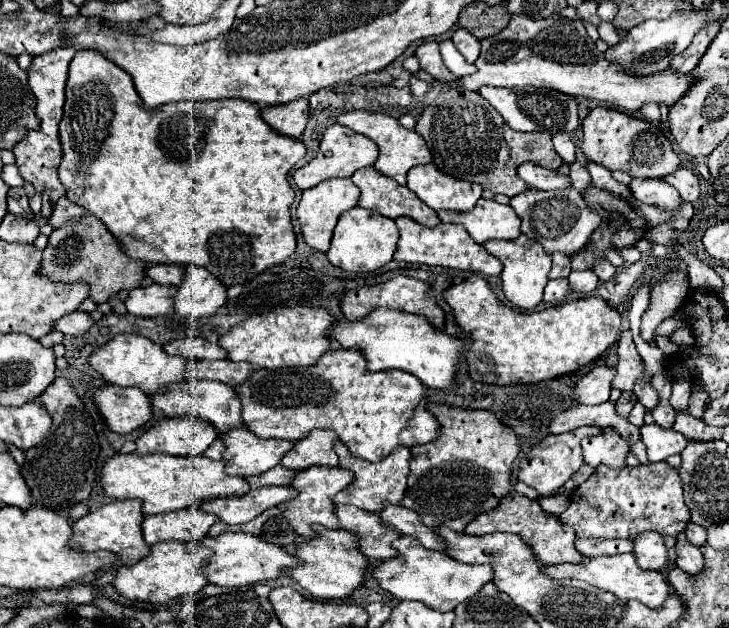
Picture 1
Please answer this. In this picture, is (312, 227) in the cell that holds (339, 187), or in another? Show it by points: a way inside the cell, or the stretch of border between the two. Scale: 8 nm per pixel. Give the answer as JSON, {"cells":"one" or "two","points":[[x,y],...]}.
{"cells":"one","points":[[327,207]]}

